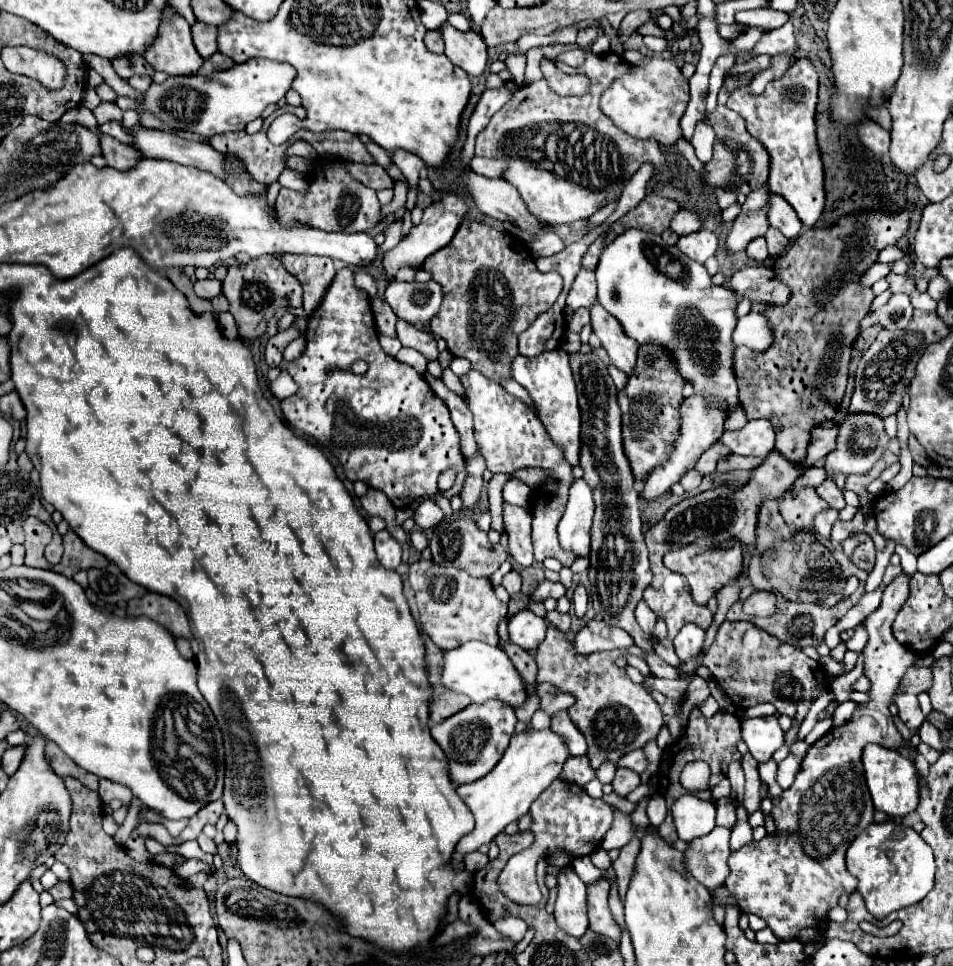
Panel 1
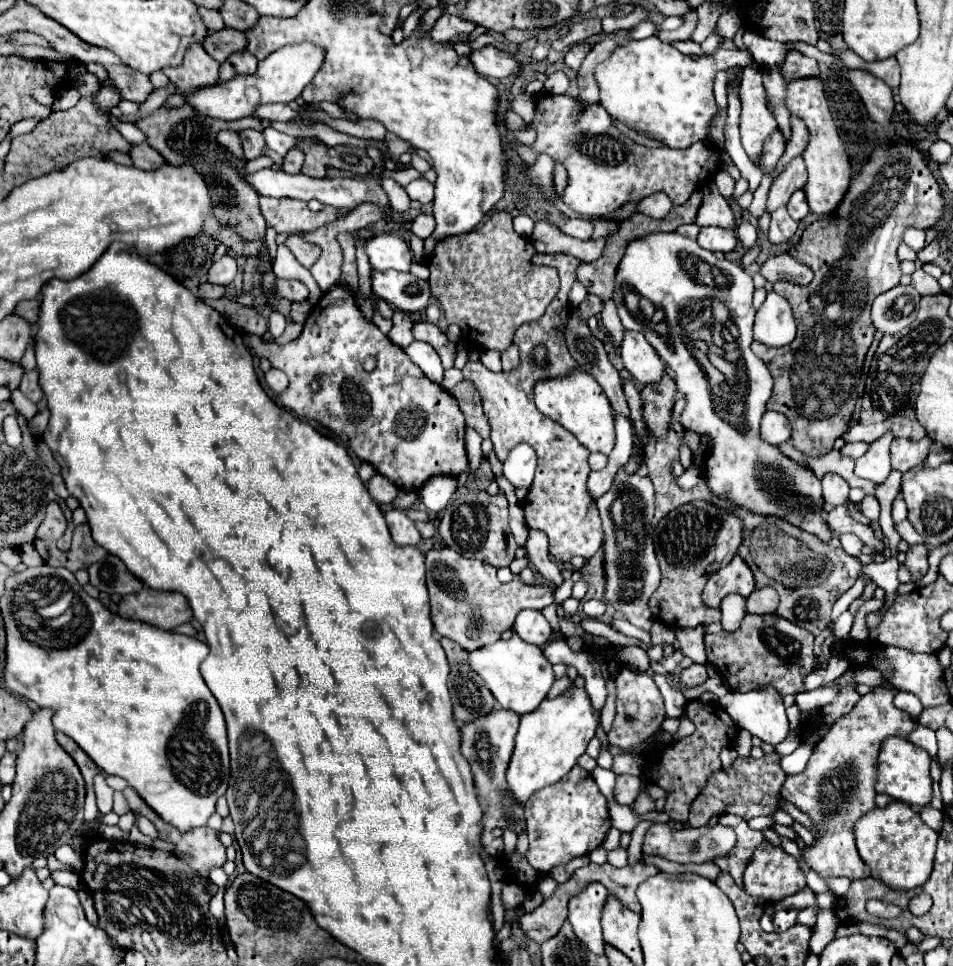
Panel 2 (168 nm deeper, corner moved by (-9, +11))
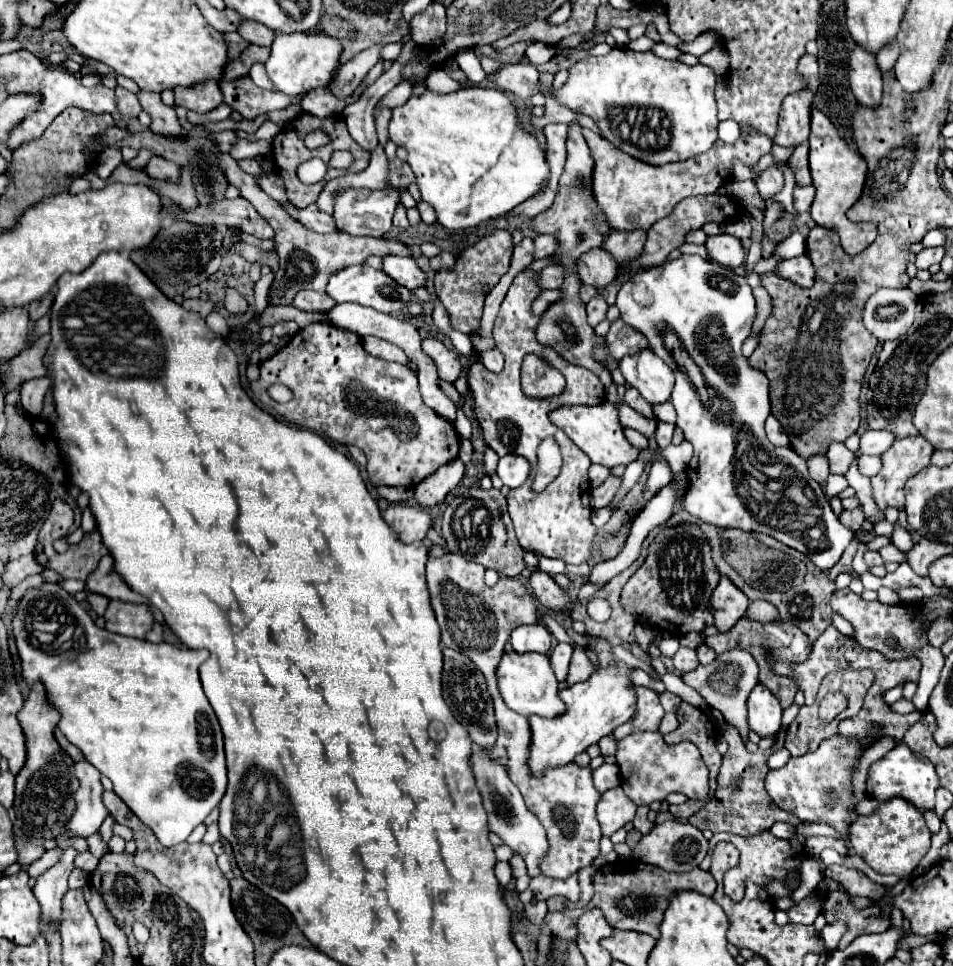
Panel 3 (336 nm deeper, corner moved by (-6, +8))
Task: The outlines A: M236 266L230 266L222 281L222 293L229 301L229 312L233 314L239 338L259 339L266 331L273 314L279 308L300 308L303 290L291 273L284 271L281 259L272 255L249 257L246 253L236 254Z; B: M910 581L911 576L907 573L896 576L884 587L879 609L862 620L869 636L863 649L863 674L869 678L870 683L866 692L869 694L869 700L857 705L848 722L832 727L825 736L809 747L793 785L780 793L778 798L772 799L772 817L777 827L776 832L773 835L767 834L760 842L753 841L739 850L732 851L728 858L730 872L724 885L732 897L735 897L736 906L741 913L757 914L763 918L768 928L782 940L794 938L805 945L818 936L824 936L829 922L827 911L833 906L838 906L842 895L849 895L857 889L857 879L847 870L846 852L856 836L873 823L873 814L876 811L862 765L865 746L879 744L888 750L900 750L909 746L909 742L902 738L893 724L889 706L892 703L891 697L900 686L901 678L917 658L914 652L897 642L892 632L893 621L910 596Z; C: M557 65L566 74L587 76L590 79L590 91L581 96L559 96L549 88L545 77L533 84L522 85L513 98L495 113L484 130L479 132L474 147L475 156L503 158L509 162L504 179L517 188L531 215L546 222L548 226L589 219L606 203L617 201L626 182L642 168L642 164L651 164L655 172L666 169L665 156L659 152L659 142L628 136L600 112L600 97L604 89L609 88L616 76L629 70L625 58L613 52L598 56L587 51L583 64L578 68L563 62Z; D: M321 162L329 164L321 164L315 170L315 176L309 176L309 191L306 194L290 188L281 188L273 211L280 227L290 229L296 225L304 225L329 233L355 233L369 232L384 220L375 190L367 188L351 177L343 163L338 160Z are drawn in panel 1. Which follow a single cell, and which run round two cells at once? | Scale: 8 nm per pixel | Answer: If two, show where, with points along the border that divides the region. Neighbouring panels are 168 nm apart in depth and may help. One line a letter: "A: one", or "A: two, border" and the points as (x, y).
A: one
B: one
C: one
D: one

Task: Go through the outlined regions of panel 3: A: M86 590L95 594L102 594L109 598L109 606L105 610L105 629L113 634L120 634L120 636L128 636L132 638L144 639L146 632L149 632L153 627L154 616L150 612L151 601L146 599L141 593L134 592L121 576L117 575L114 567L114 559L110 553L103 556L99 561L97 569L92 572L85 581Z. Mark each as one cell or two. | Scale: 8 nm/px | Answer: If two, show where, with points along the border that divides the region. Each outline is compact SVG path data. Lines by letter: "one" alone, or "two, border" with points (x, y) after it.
A: two, border (109, 600), (118, 598), (137, 603), (142, 602), (147, 606)

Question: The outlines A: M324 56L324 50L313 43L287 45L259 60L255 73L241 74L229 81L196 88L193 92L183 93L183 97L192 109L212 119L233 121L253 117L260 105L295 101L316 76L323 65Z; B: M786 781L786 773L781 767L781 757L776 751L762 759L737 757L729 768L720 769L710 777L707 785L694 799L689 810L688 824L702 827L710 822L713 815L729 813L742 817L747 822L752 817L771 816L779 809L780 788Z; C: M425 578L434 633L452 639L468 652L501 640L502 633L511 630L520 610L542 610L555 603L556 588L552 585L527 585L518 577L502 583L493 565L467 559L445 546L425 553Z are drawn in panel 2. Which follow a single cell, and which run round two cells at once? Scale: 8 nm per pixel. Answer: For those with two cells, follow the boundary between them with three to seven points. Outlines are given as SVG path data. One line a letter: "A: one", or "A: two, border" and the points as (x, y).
A: one
B: one
C: one

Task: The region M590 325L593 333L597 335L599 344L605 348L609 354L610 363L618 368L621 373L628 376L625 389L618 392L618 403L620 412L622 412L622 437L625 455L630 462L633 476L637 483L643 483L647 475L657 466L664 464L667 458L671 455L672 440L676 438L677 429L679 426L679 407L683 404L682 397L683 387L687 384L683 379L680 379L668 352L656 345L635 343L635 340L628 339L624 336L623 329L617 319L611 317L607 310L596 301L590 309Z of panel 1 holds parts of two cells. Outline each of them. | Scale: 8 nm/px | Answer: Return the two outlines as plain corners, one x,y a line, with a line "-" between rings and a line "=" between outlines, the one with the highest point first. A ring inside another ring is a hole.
599,301
591,307
590,317
593,333
597,335
600,346
609,354
610,363
624,375
634,376
640,345
624,336
617,319
611,317
=
640,345
635,374
628,377
625,389
618,392
624,452
637,483
643,483
647,475
671,455
672,440
676,438
679,426
679,407
684,402
682,391
686,385
667,351
656,345

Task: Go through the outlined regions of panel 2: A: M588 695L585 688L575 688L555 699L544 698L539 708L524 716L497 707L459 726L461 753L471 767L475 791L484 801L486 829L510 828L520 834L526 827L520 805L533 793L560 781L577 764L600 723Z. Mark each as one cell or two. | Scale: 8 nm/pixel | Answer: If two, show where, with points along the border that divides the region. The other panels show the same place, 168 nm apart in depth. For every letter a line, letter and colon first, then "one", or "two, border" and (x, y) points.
A: two, border (520, 716), (514, 738), (514, 748), (504, 772), (506, 788), (519, 805)

